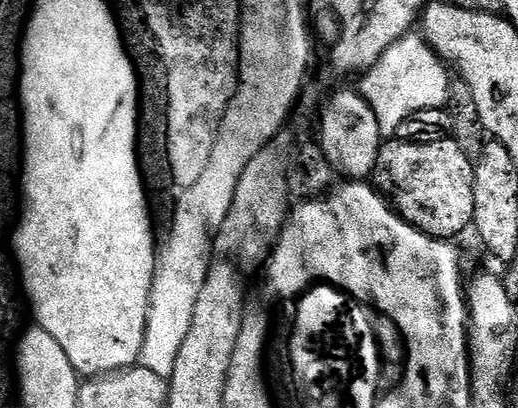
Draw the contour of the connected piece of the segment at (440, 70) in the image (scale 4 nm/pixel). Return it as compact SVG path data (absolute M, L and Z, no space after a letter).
M408 34L401 37L366 73L365 80L375 93L369 99L382 115L395 124L406 125L417 113L426 108L441 108L451 96L451 76L447 73L444 57L432 47L426 35Z

